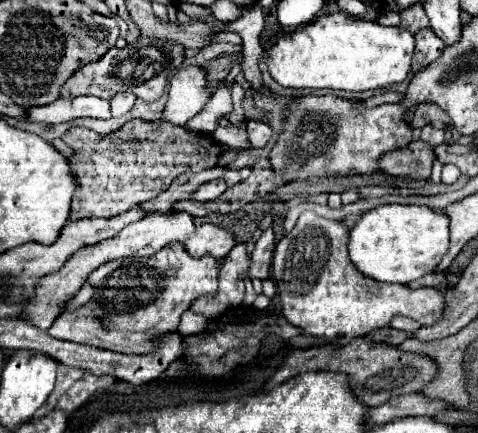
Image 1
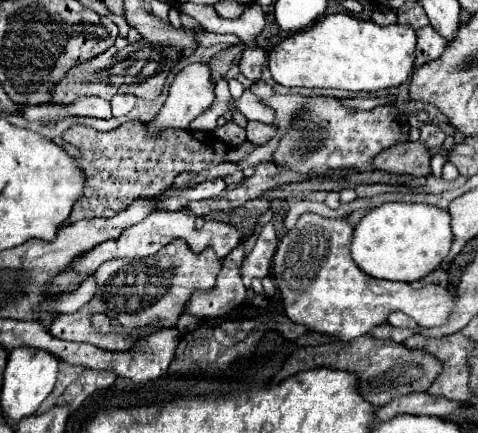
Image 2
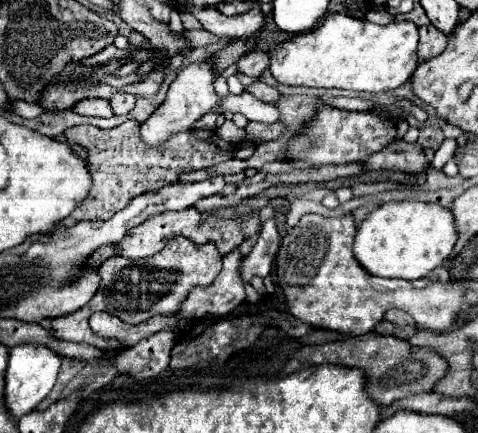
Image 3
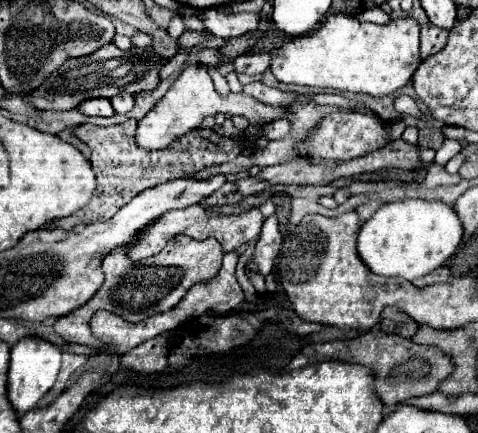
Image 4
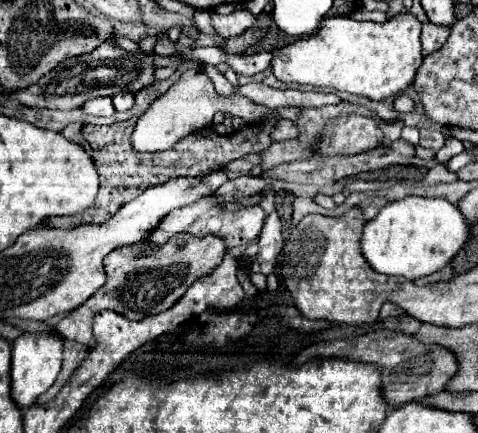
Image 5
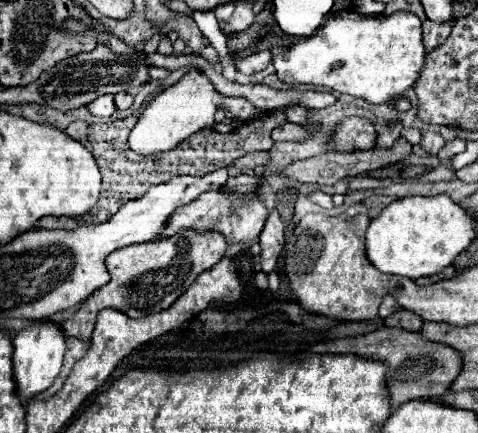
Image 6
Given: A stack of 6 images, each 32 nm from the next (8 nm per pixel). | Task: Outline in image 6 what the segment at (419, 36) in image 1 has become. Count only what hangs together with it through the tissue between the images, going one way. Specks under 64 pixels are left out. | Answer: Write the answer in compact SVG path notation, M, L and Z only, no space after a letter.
M426 20L422 24L422 40L424 40L426 52L432 52L434 48L438 48L446 40L446 36L450 34L450 30L452 30L452 22L436 24L436 22Z

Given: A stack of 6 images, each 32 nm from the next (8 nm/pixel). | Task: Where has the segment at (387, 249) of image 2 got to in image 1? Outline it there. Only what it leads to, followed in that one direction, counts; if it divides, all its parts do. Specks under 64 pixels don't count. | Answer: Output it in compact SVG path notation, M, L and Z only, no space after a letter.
M386 204L364 212L348 234L348 258L366 278L390 284L410 284L430 274L448 250L448 218L420 206Z

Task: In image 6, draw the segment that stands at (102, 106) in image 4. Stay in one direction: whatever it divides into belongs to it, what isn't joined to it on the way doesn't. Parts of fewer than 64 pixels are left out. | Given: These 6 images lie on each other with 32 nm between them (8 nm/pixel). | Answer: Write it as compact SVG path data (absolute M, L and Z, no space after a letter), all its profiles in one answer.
M98 96L96 100L92 100L90 104L86 104L88 112L94 116L112 116L116 106L114 106L114 96Z

